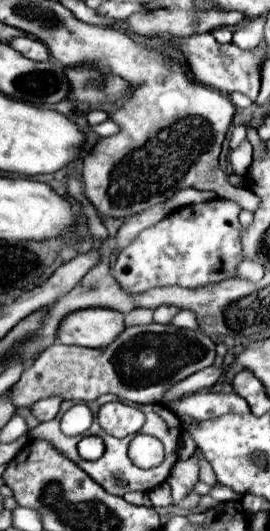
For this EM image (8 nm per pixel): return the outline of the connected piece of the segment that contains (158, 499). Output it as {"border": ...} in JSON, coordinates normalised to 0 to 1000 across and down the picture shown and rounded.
{"border":[[[611,908],[596,911],[596,919],[574,919],[567,927],[552,927],[552,938],[567,945],[567,953],[626,953],[633,949],[633,915]]]}

